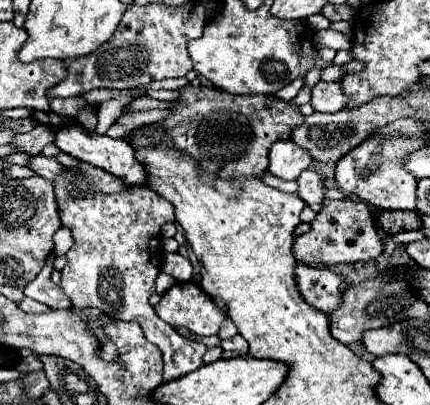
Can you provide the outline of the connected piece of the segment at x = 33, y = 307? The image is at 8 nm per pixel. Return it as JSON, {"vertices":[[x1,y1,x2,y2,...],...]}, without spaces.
{"vertices":[[29,297,21,299,21,301,17,303,17,307,23,309,23,311,29,311,29,313,47,313,47,311,49,311,47,305,43,305,43,303,35,301,35,299,29,299]]}

